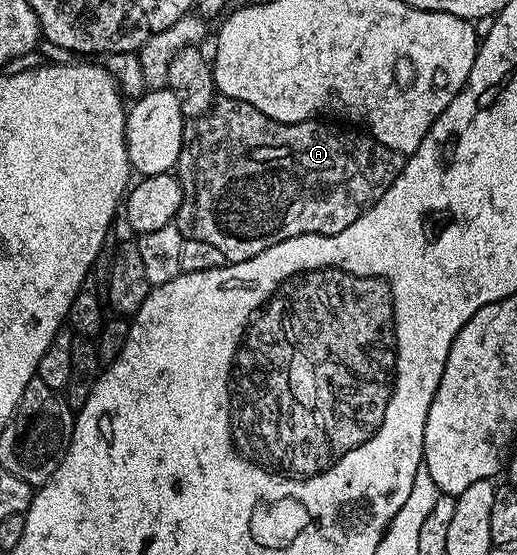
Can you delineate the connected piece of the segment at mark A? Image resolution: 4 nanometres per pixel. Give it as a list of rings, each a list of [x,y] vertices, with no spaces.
[[[227,95],[218,96],[205,114],[185,122],[183,143],[175,170],[179,183],[183,187],[183,203],[179,214],[180,224],[187,230],[188,236],[203,239],[203,243],[211,243],[211,247],[223,251],[225,260],[229,263],[246,261],[267,251],[267,247],[275,247],[275,243],[283,243],[287,239],[295,239],[299,235],[311,235],[312,233],[335,235],[339,231],[343,231],[343,227],[351,227],[351,223],[355,223],[355,219],[359,219],[359,215],[367,212],[374,202],[381,198],[383,191],[387,191],[387,187],[391,187],[391,183],[395,183],[403,164],[402,154],[391,151],[391,147],[379,143],[374,137],[368,136],[364,132],[361,133],[348,133],[345,129],[324,125],[321,119],[302,119],[295,123],[287,123],[283,119],[263,115],[263,111],[257,109],[251,101],[231,99]]]

